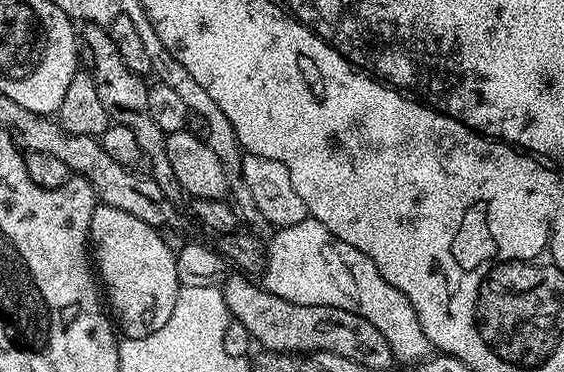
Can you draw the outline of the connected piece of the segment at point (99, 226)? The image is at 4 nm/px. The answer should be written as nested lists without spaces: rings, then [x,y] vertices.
[[[98,204],[92,212],[89,241],[97,277],[112,310],[114,305],[116,318],[118,313],[121,333],[127,338],[143,338],[156,328],[164,328],[172,308],[176,308],[180,287],[175,253],[168,250],[159,231],[120,208]]]

